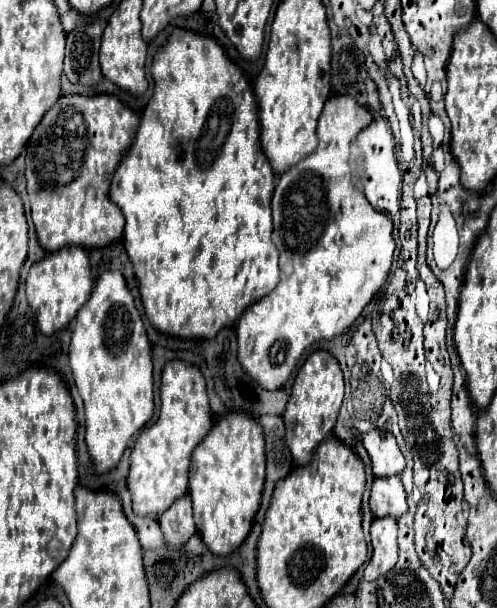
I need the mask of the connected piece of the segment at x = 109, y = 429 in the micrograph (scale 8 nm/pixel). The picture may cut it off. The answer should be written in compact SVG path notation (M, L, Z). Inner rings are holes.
M103 272L91 298L77 312L69 344L69 364L85 404L85 444L89 458L97 474L111 472L119 464L131 436L141 430L155 412L151 346L121 272Z

